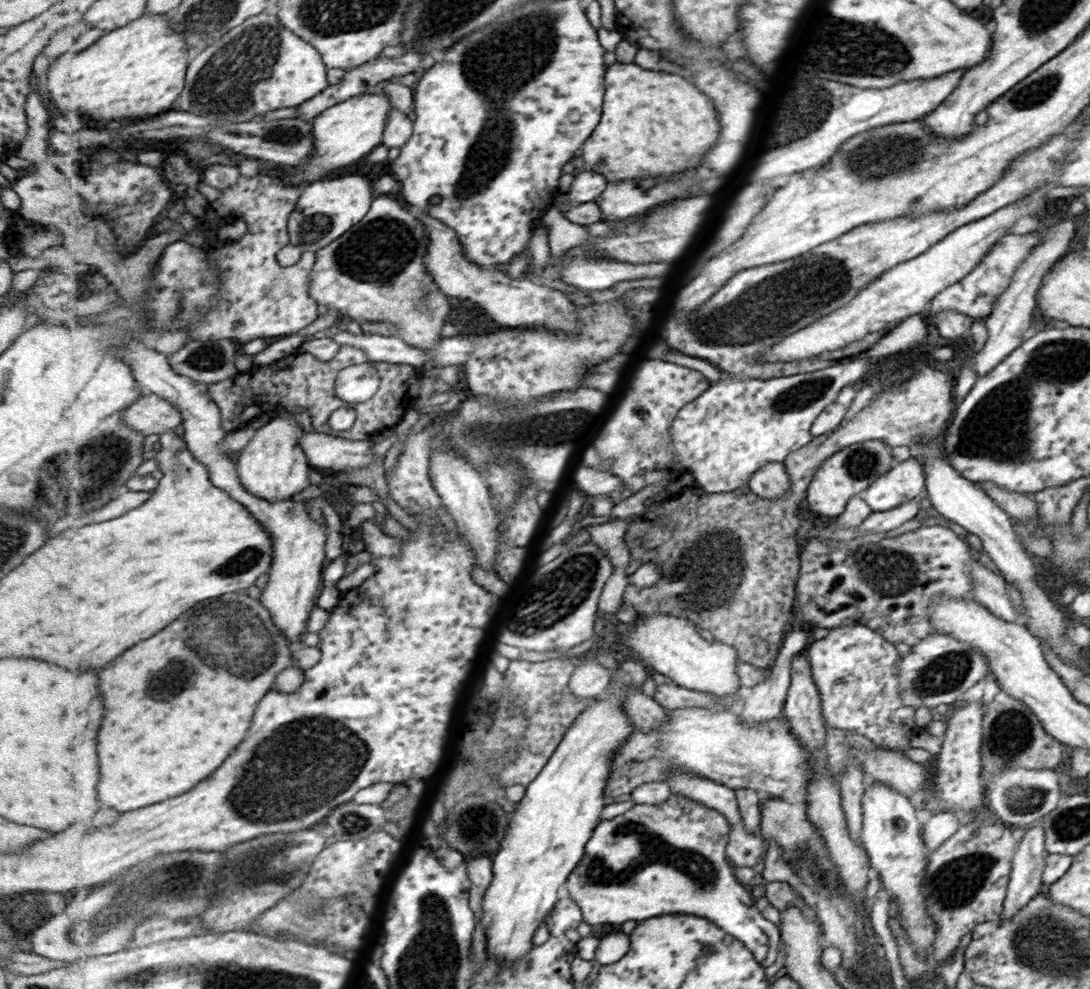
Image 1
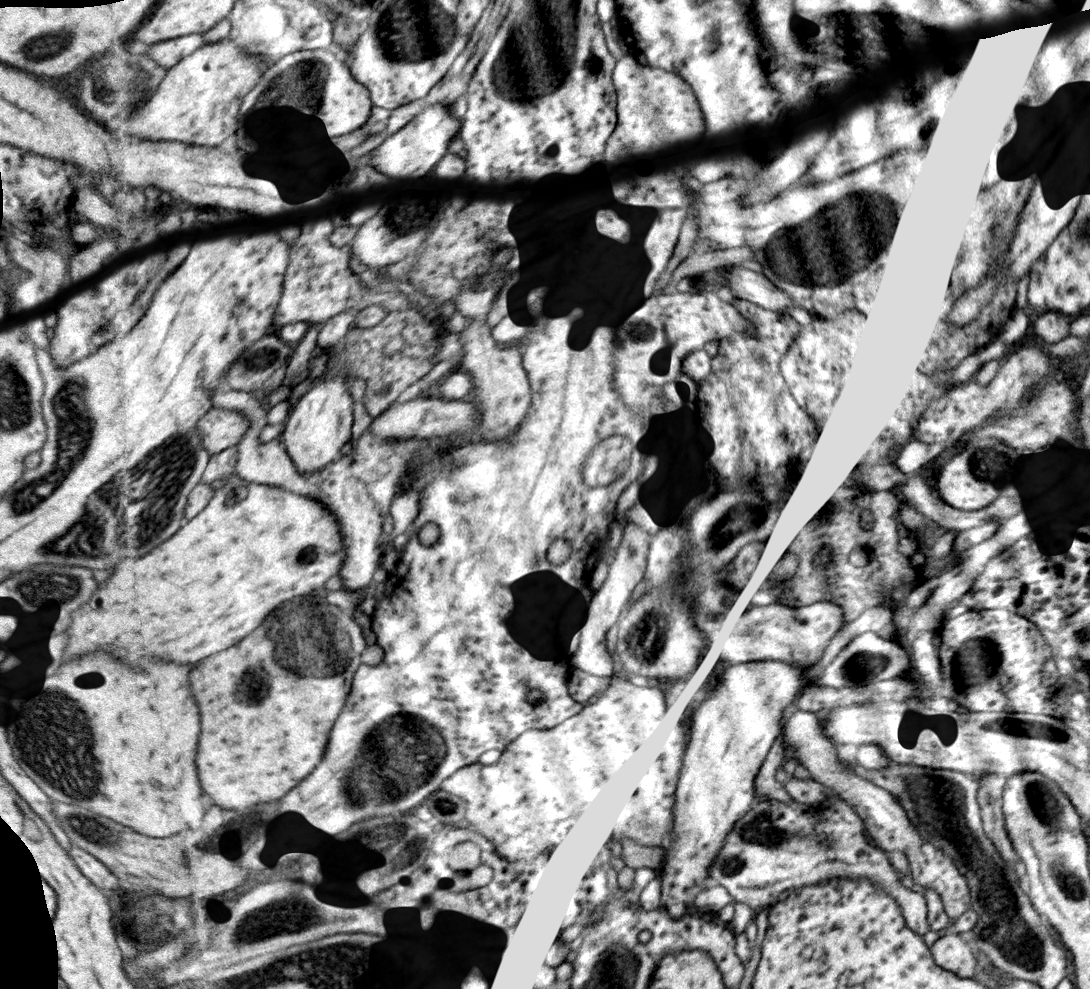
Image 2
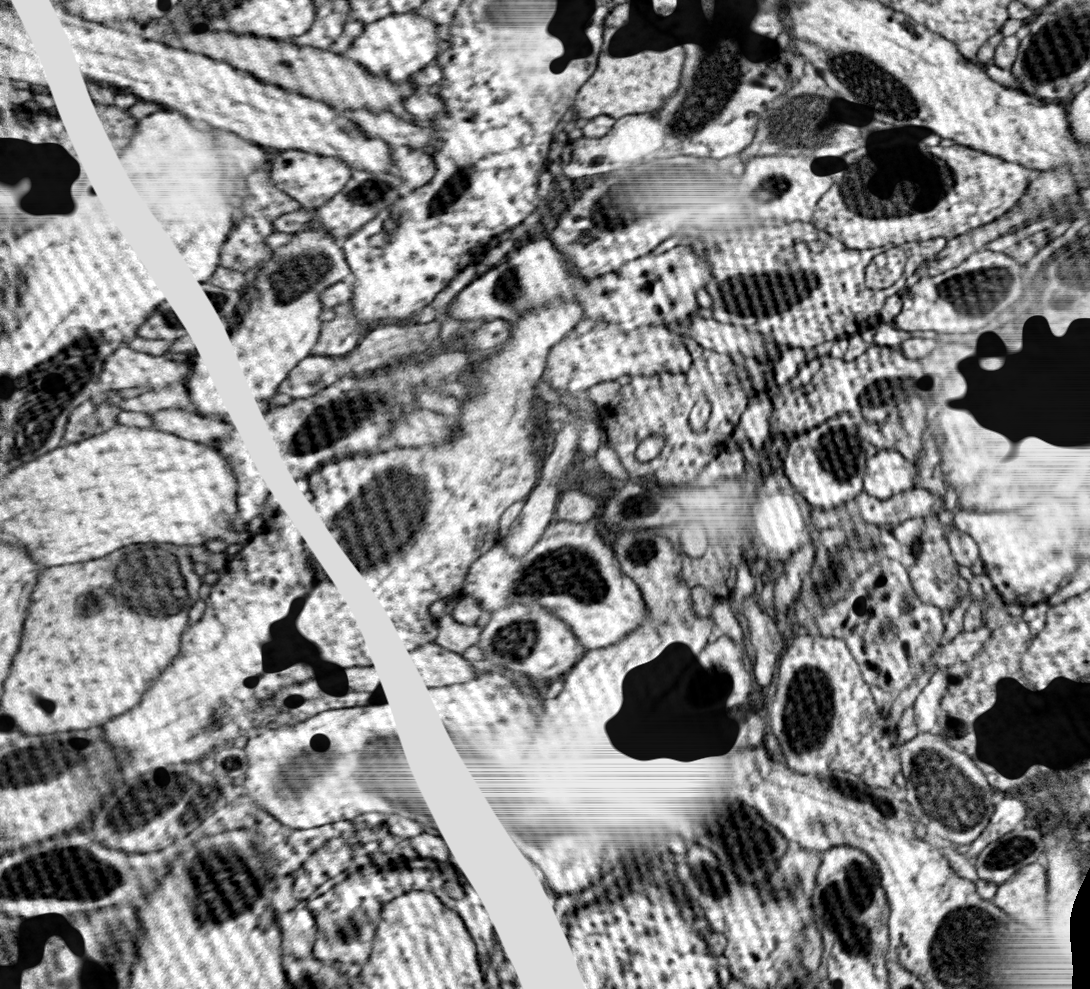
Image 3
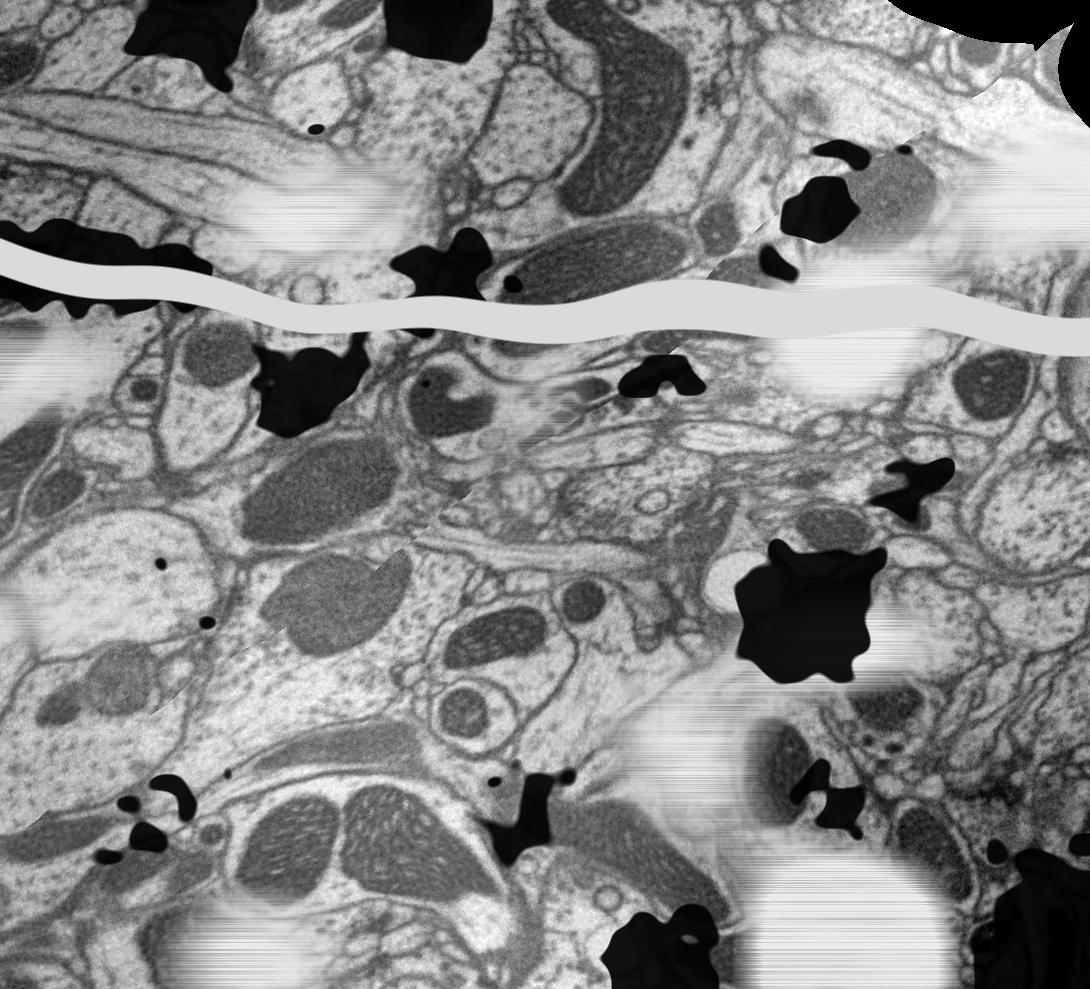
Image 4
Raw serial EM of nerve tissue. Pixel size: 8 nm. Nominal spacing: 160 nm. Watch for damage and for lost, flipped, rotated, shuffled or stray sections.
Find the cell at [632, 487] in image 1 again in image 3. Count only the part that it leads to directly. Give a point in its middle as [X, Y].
[667, 405]

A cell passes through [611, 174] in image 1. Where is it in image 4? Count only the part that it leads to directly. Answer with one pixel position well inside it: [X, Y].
[539, 125]

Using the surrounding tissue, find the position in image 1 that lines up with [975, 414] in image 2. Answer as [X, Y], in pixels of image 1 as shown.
[859, 411]

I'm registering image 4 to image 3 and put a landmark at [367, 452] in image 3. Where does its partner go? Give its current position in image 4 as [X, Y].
[303, 548]

